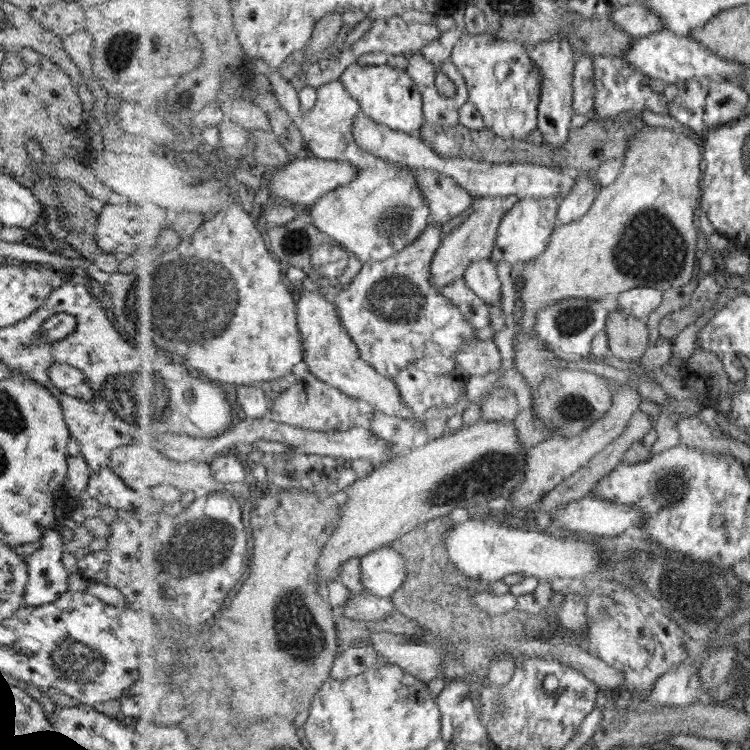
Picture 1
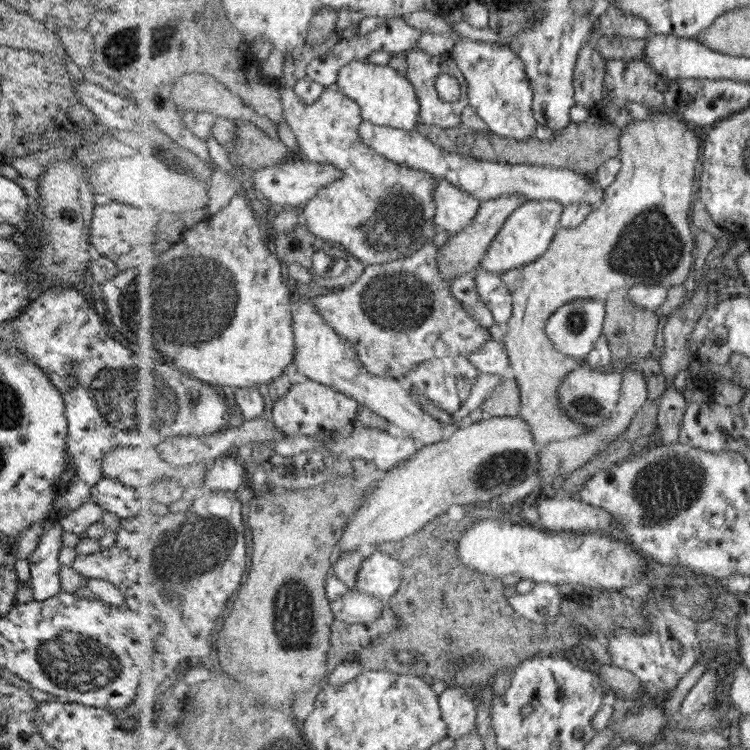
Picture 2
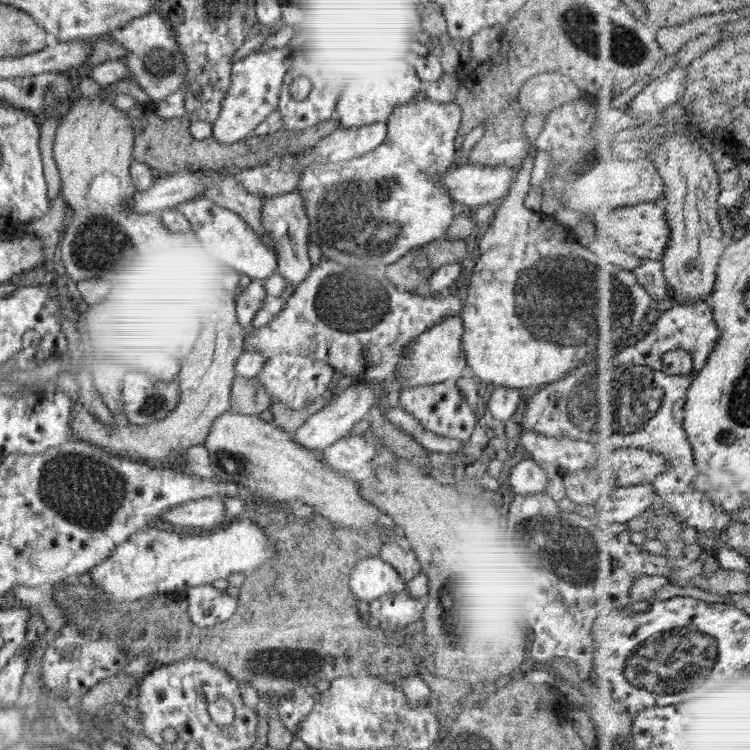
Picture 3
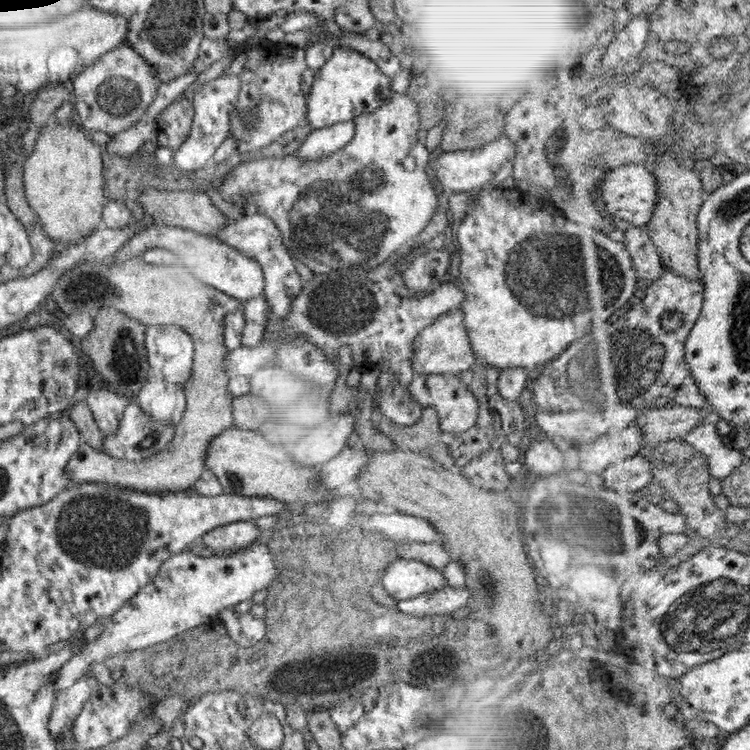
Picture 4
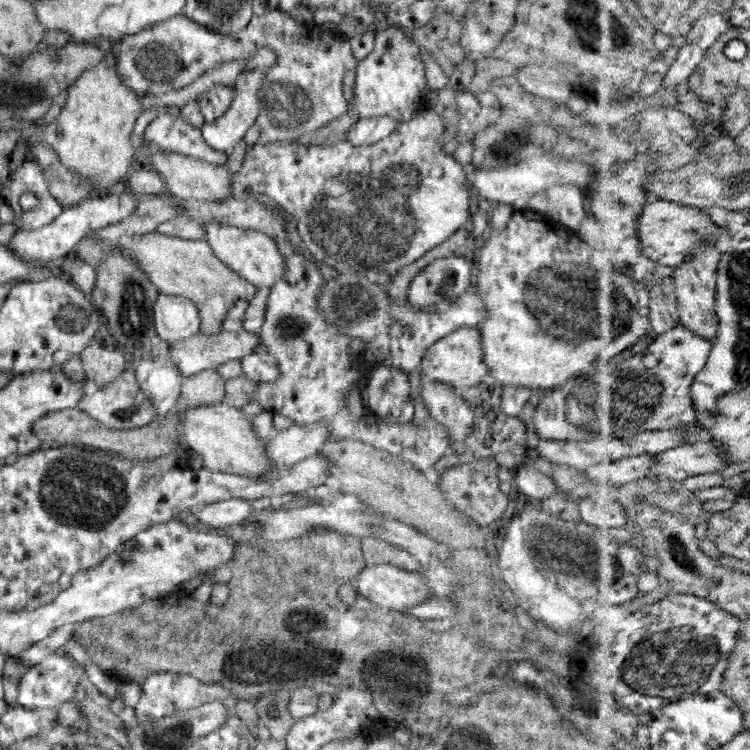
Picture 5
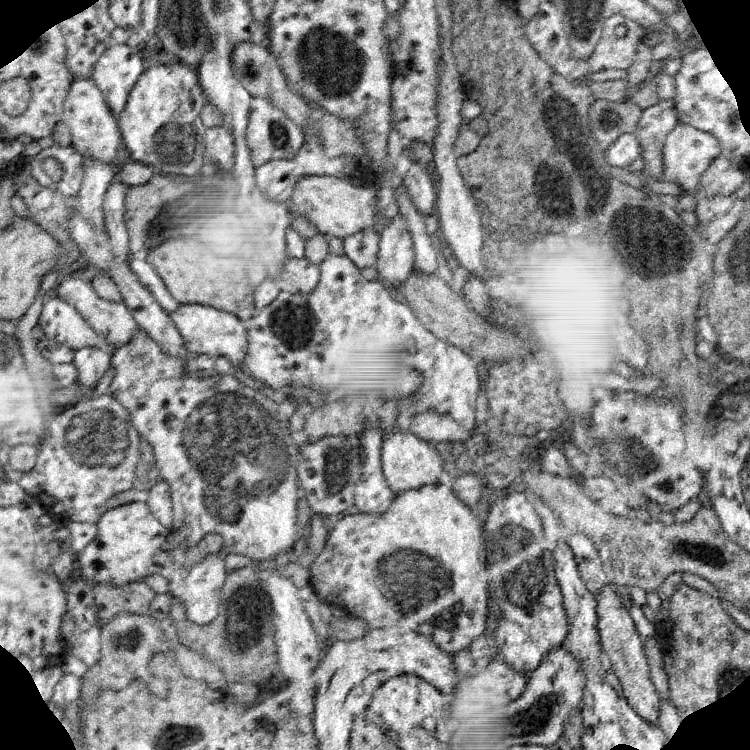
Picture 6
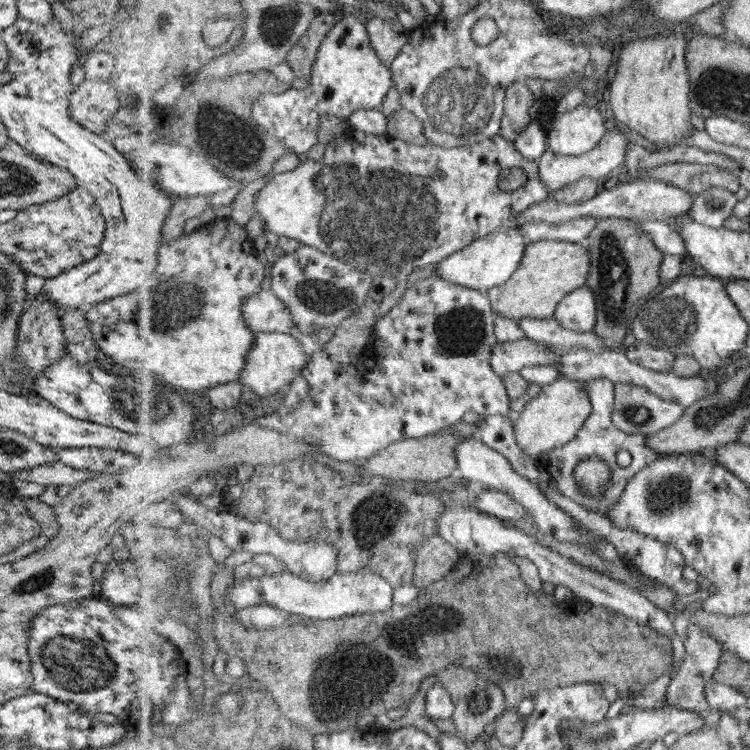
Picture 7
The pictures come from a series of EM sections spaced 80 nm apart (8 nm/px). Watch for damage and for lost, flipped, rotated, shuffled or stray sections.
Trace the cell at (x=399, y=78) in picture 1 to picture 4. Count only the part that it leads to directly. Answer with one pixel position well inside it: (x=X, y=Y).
(x=347, y=85)

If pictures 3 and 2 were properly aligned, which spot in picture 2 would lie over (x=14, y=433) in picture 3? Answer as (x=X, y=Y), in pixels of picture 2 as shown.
(x=735, y=433)

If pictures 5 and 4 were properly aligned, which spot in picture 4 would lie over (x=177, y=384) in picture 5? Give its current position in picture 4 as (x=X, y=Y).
(x=180, y=412)

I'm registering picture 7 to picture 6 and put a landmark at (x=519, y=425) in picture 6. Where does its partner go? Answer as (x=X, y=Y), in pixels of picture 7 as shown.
(x=259, y=474)

